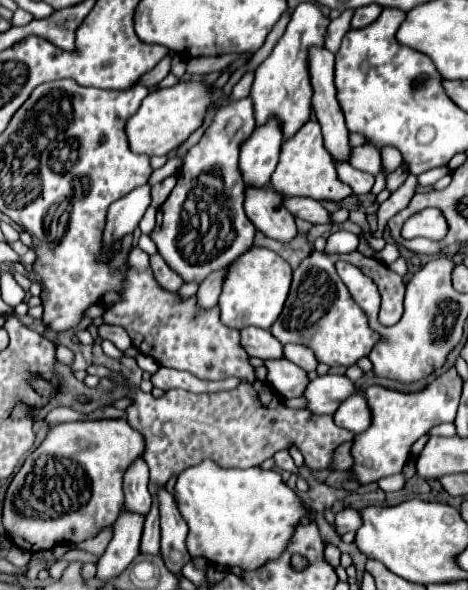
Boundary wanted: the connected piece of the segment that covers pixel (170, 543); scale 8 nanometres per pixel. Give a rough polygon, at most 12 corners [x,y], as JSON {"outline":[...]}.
{"outline":[[166,485],[158,487],[162,557],[178,573],[186,553],[188,525]]}

